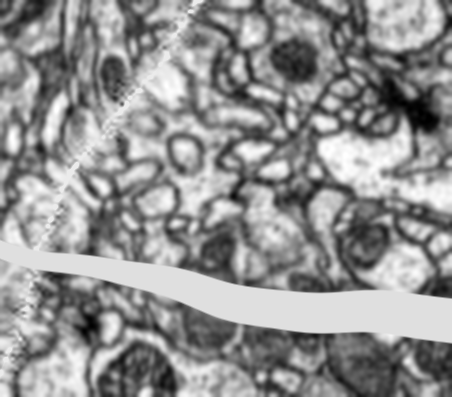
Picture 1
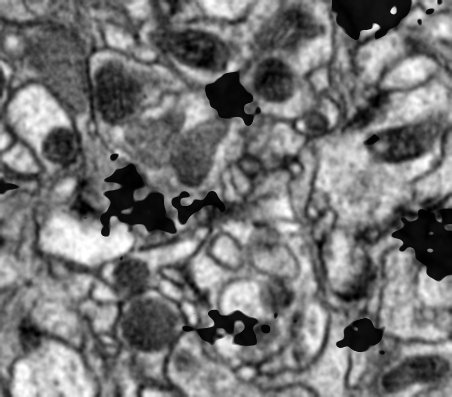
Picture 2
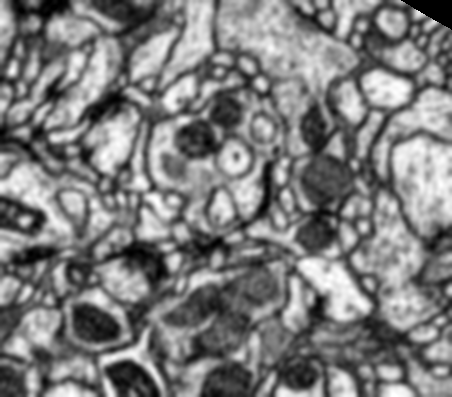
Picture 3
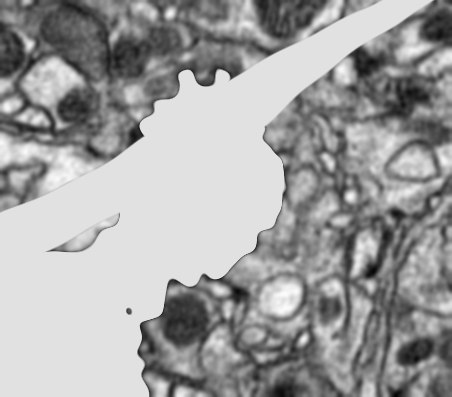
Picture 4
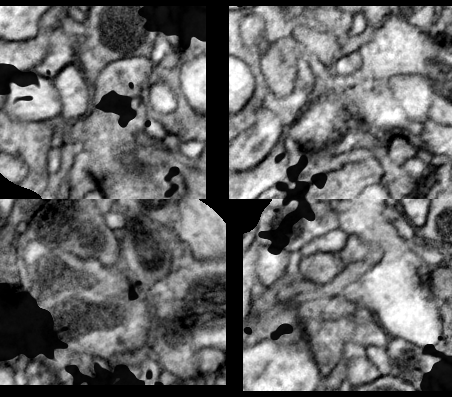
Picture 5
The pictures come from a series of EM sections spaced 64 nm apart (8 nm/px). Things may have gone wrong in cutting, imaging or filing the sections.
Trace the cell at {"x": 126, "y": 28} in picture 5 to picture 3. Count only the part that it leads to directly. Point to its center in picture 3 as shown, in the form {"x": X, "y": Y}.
{"x": 321, "y": 181}

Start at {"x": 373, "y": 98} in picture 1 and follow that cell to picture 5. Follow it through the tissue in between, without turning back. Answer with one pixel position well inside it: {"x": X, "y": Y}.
{"x": 352, "y": 351}

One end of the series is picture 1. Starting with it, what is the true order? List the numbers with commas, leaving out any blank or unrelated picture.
1, 4, 5, 2, 3

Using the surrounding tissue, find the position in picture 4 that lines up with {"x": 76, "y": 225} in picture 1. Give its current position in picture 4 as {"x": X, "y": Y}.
{"x": 385, "y": 154}

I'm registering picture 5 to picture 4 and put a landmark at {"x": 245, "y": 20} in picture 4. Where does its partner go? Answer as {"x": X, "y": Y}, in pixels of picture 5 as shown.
{"x": 166, "y": 285}

